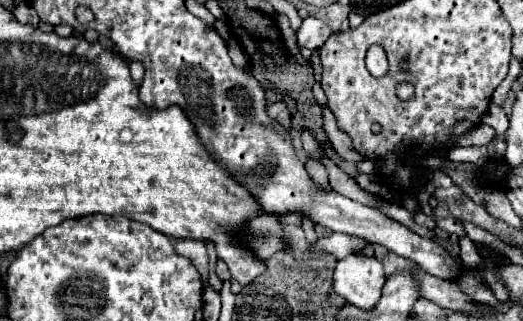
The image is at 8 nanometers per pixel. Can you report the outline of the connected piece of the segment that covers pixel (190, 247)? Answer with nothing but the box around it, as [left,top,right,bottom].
[169,237,209,283]

